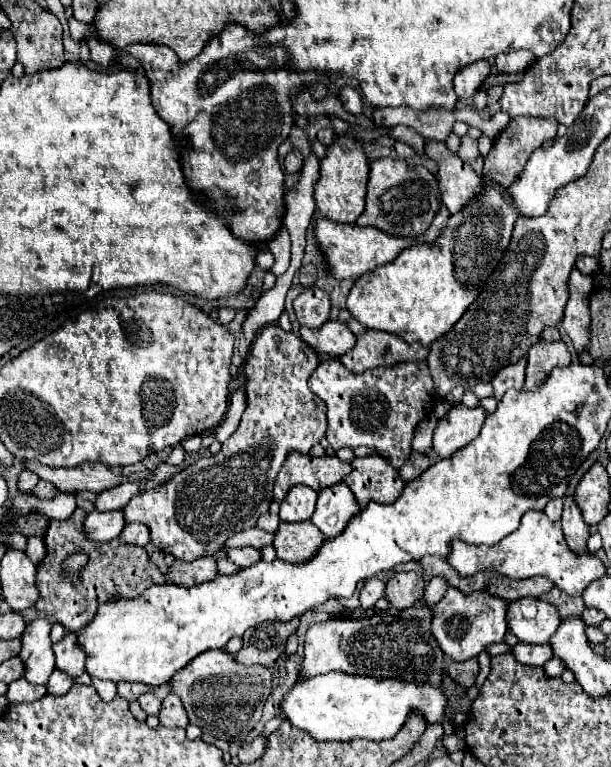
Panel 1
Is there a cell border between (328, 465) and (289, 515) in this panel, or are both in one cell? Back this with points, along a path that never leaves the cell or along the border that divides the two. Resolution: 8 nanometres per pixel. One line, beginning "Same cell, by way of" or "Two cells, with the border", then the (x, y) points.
Two cells, with the border (280, 503), (287, 495), (287, 492), (297, 484), (304, 484), (317, 491)

